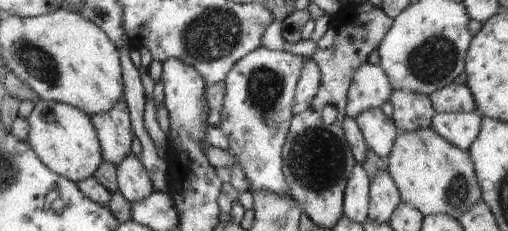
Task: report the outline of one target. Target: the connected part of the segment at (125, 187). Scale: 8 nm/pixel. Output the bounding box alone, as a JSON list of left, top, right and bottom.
[117,152,155,204]

